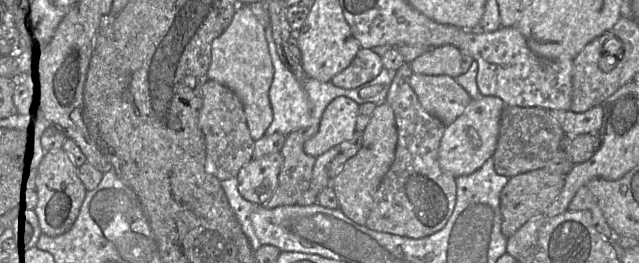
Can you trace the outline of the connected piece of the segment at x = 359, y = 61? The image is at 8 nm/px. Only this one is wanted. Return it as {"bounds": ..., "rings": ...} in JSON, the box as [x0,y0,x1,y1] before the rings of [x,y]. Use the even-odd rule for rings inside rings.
{"bounds":[331,48,383,89],"rings":[[[360,48],[356,56],[331,82],[343,89],[361,88],[370,83],[383,69],[381,57],[372,49]]]}

